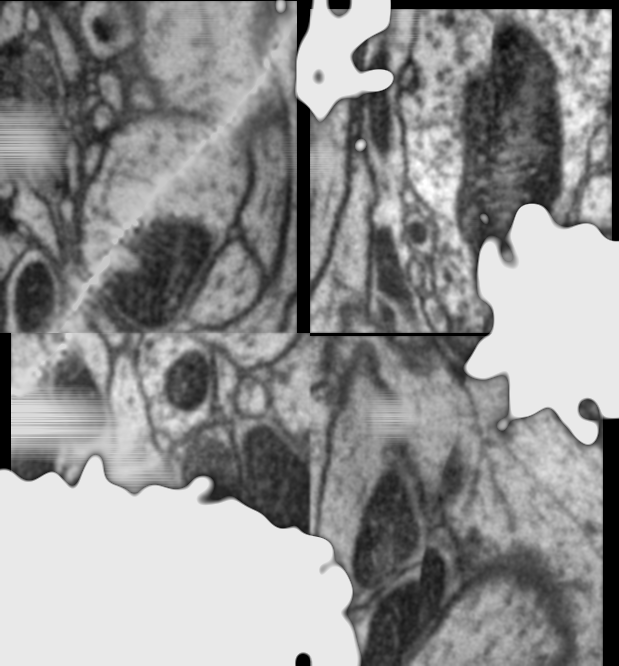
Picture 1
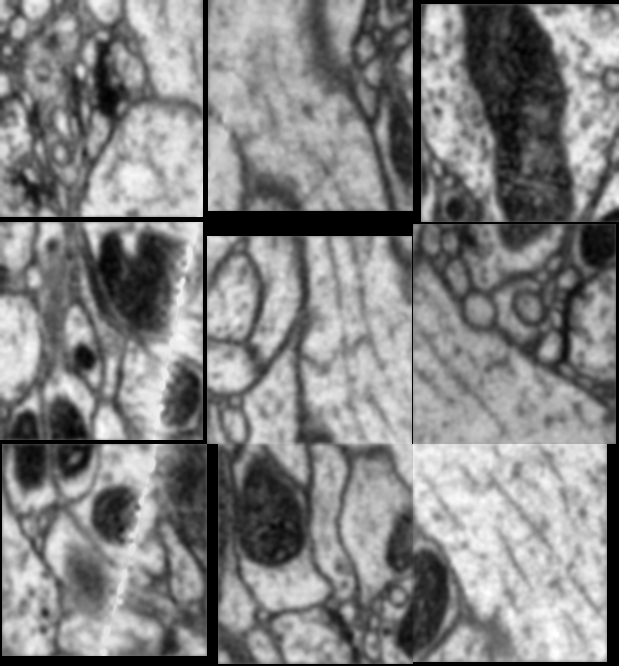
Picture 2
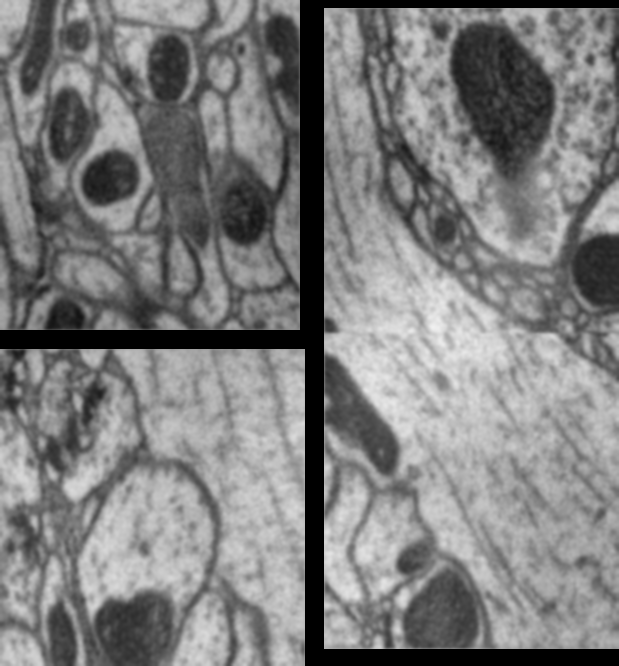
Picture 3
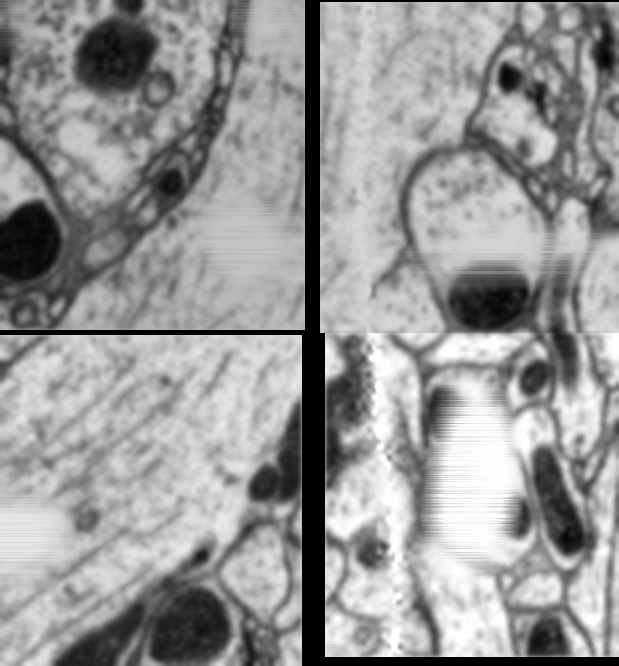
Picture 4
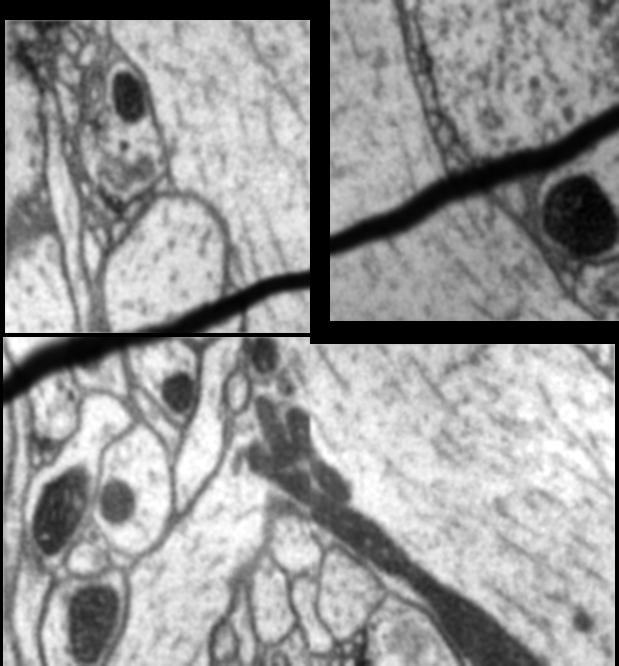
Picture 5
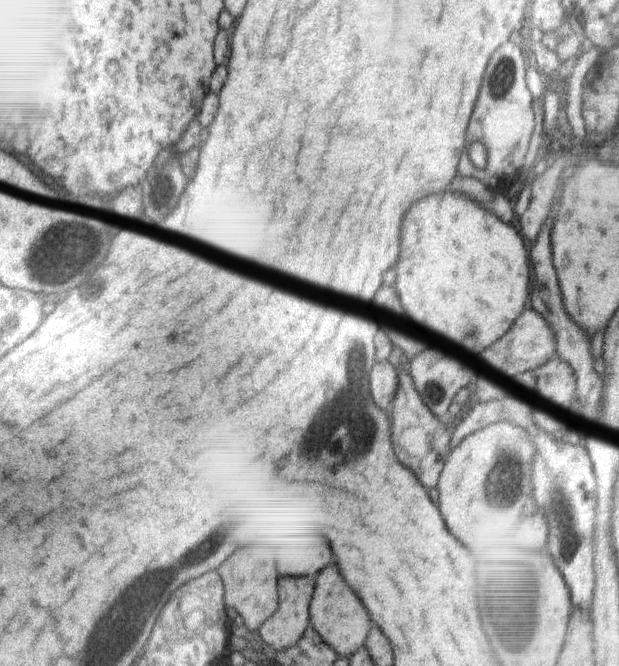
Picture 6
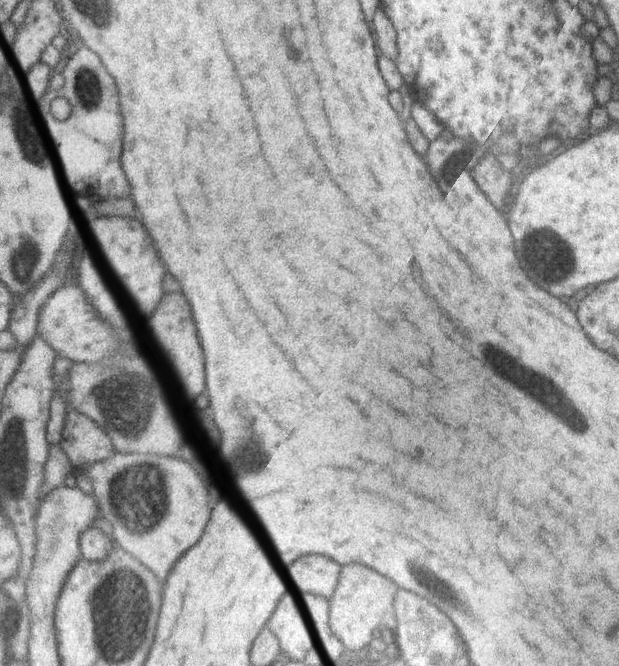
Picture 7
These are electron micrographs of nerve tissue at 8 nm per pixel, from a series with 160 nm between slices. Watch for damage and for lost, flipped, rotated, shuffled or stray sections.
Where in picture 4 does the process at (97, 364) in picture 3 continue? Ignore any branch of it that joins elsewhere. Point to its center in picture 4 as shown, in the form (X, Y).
(531, 16)

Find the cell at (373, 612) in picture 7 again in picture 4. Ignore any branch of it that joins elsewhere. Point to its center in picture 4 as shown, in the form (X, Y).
(254, 572)

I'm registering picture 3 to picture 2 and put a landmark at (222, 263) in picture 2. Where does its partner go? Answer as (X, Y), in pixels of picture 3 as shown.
(197, 595)

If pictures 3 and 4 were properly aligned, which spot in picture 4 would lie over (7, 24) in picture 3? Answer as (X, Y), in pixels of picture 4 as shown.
(609, 354)

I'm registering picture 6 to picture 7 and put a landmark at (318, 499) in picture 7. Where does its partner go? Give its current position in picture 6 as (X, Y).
(300, 488)

